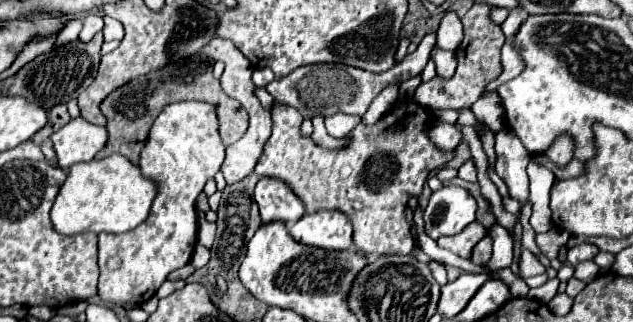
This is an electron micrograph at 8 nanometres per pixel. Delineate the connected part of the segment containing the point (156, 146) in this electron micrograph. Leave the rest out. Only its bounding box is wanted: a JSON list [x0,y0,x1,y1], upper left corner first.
[98,100,224,306]

